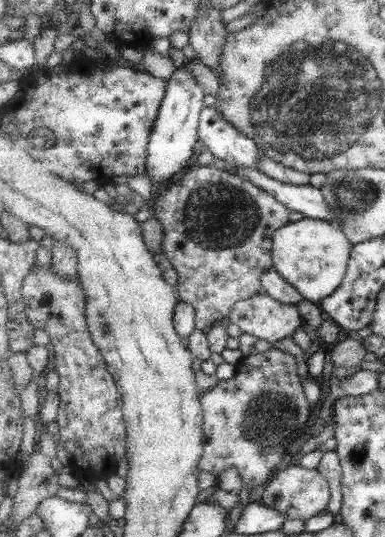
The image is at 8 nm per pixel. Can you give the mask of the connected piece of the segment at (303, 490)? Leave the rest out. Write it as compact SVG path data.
M299 464L284 465L273 475L262 495L262 502L273 506L288 519L308 519L327 511L331 500L329 481L319 470L302 468Z

